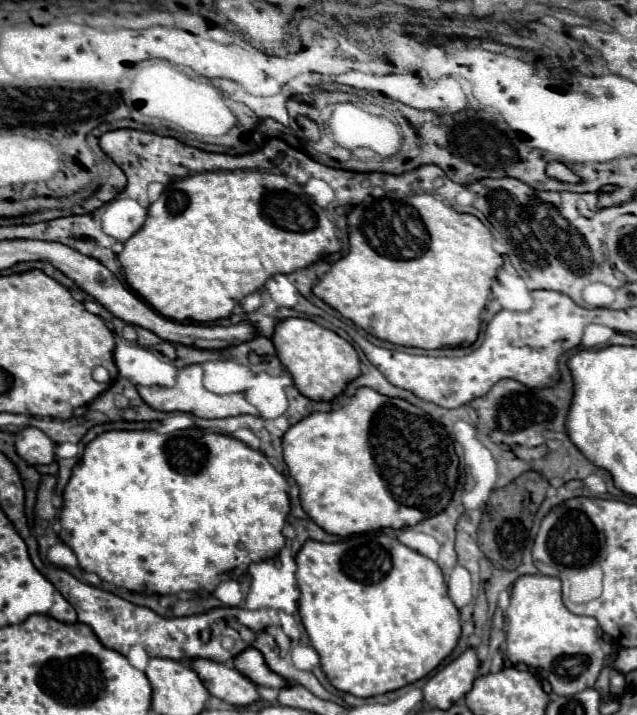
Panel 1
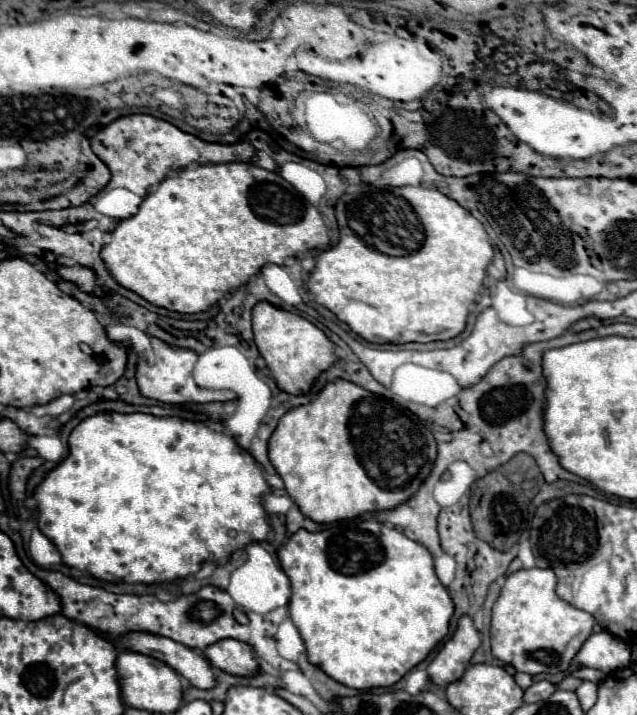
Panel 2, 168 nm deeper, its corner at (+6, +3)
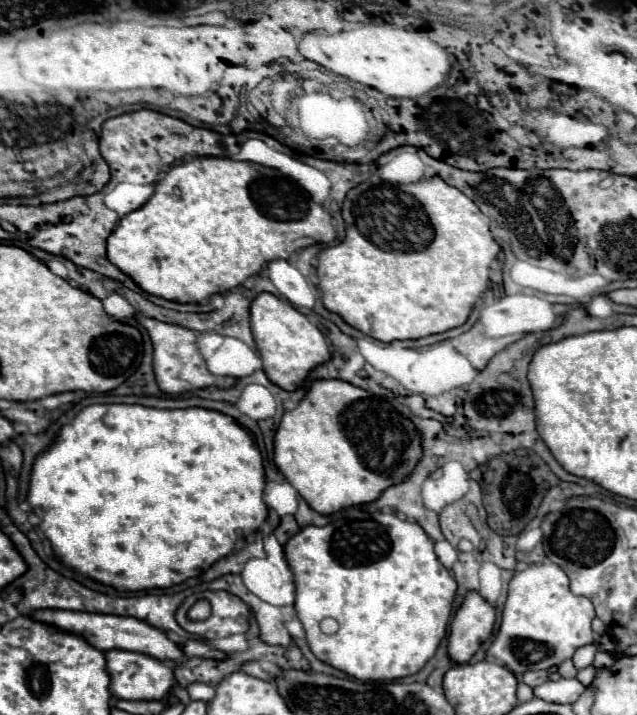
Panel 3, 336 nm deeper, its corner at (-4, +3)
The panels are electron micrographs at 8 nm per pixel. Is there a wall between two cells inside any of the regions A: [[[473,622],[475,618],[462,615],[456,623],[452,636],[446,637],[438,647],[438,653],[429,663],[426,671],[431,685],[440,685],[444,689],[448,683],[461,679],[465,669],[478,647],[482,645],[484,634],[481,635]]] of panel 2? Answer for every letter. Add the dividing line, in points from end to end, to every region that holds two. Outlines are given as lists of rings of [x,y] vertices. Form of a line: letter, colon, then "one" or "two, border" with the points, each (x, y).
A: one

